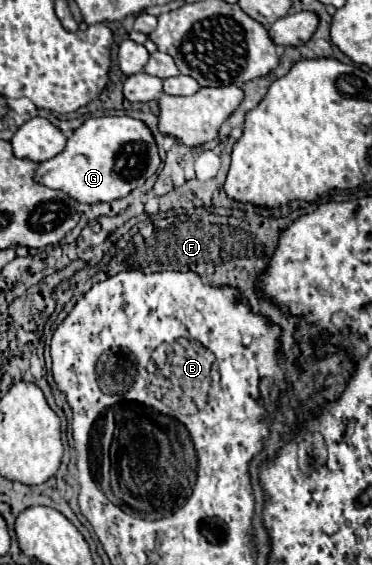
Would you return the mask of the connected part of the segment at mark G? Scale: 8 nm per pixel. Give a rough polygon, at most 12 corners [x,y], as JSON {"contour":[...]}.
{"contour":[[135,117],[87,119],[35,181],[113,201],[157,171]]}

